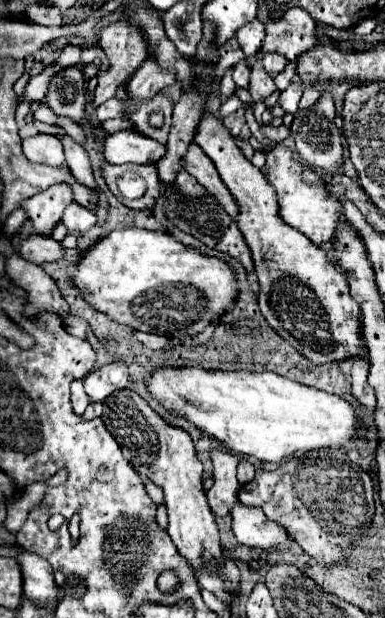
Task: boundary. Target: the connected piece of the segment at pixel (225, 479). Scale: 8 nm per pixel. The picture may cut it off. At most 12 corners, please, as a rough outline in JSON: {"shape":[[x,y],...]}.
{"shape":[[211,449],[207,501],[223,517],[237,503],[237,455]]}

